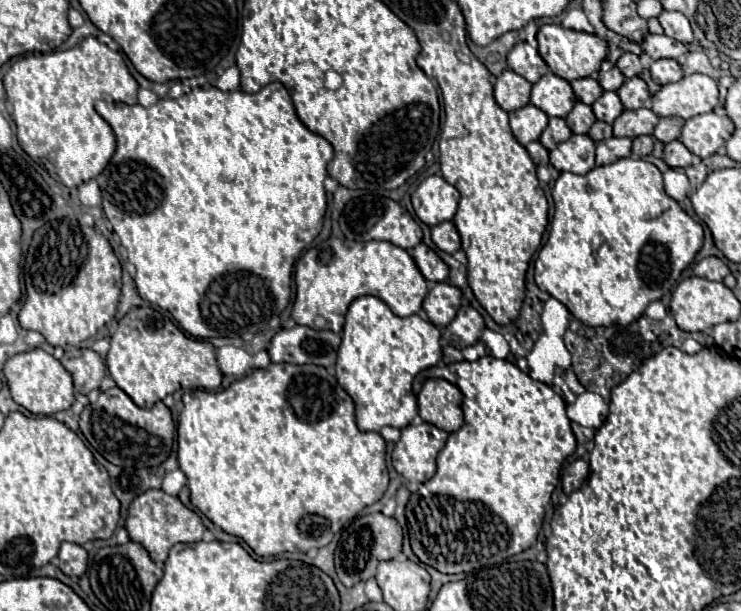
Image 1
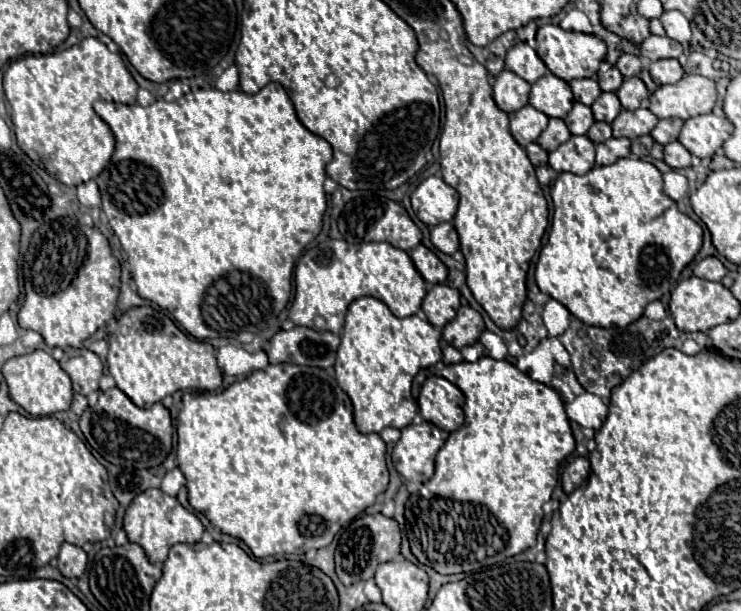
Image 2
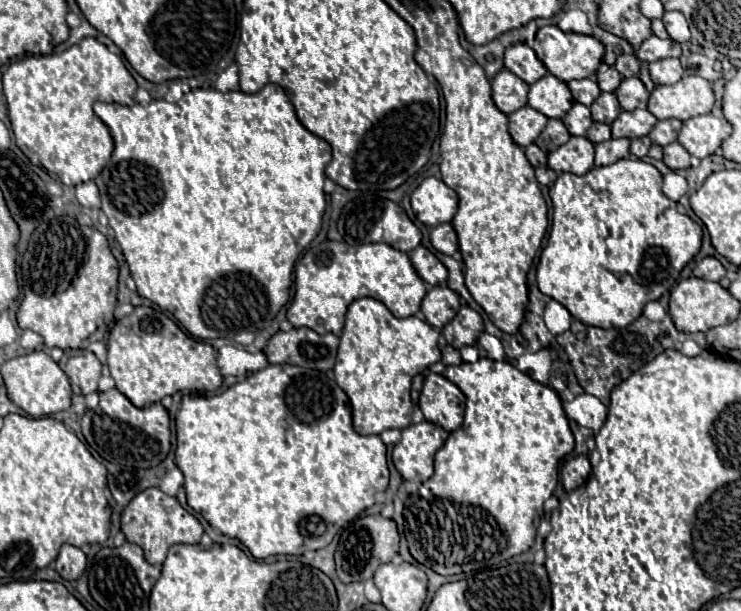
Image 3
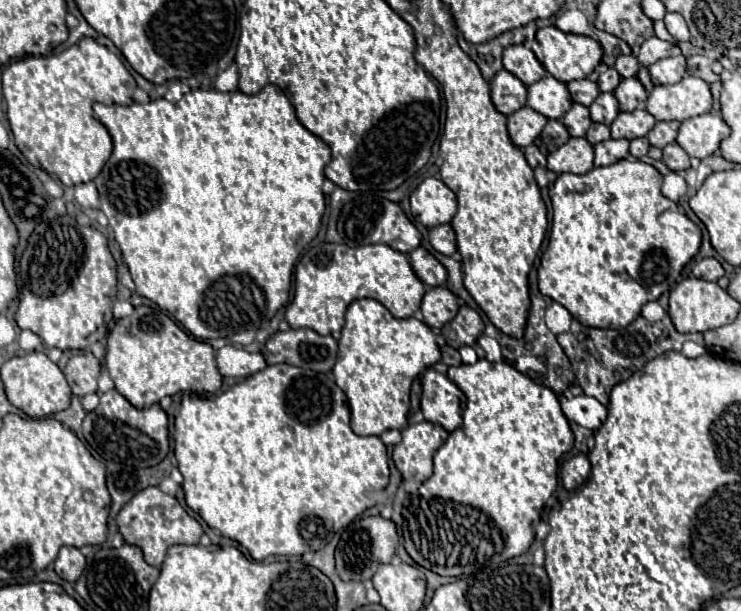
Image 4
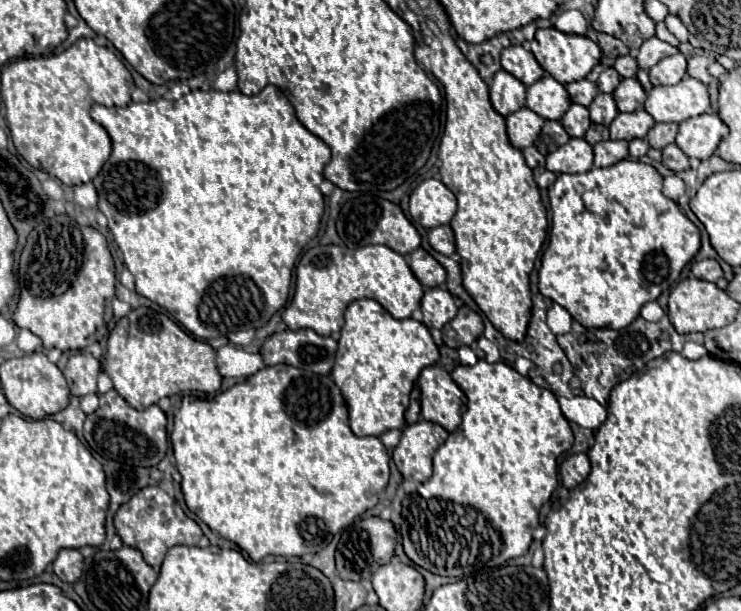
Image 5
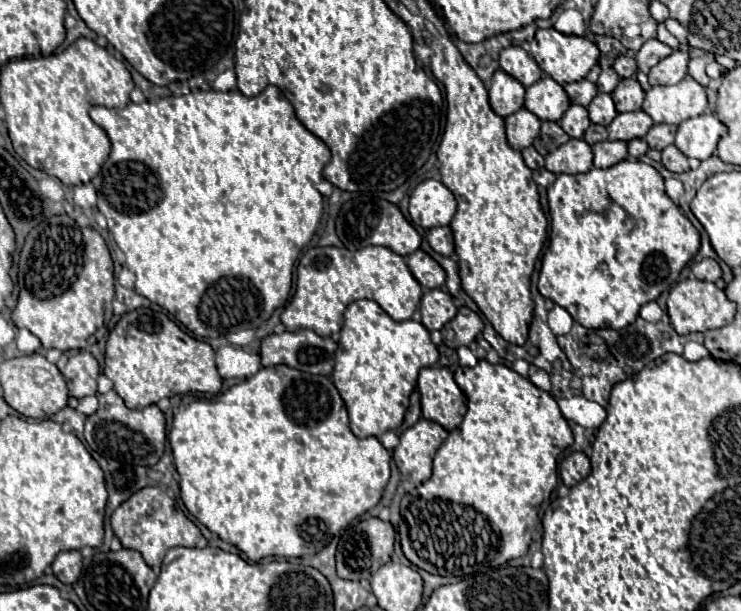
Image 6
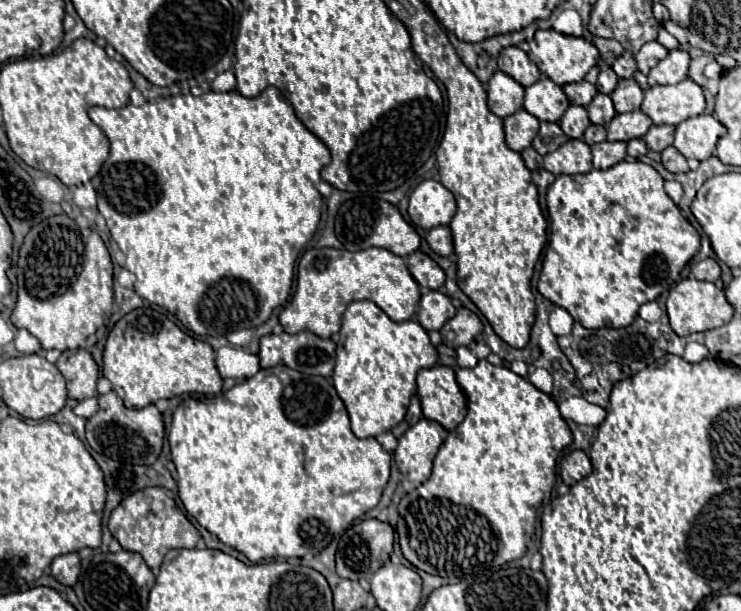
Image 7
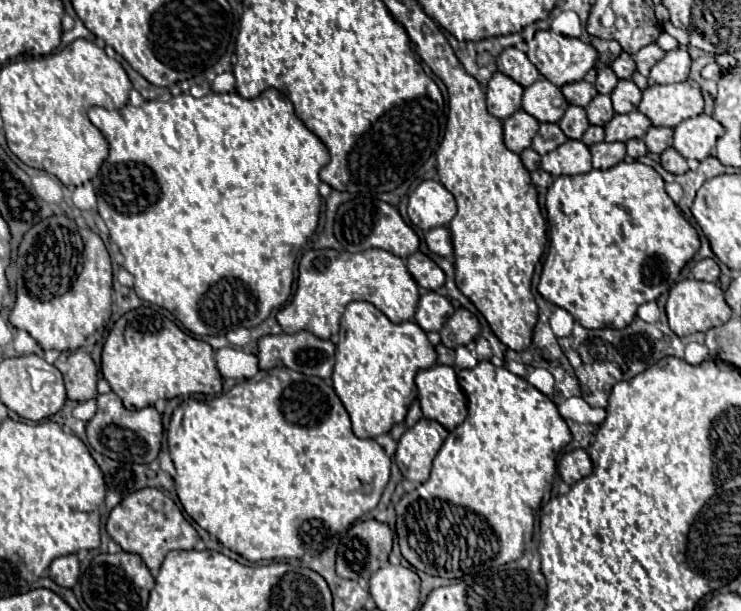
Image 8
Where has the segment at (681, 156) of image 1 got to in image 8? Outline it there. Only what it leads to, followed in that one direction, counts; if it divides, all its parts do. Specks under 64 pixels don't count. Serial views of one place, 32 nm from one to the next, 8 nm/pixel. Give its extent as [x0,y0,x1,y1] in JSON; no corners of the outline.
[660,148,688,174]

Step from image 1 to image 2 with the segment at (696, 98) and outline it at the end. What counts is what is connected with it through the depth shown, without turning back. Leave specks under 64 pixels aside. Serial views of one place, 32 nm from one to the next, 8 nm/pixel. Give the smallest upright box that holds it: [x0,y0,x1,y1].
[650,74,716,120]

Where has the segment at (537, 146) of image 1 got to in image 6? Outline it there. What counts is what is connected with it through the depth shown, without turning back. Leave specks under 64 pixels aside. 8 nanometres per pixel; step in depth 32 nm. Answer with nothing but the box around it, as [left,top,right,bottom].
[522,146,544,170]

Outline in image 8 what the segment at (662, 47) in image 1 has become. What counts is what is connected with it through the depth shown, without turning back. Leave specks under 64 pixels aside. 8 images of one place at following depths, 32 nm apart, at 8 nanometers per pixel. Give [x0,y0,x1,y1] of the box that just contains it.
[634,42,666,76]

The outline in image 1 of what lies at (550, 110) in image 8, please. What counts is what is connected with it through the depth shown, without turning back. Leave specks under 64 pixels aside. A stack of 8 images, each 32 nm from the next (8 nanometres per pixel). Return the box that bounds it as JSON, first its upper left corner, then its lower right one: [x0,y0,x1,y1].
[530,74,576,118]

